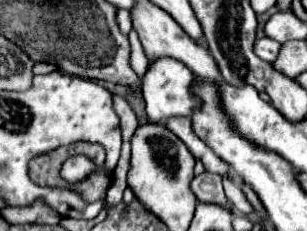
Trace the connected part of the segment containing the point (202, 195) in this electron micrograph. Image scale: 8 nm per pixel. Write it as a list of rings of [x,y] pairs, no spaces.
[[[204,171],[202,175],[196,175],[192,179],[192,191],[200,203],[214,203],[220,207],[226,207],[232,215],[242,215],[238,213],[226,199],[224,189],[222,189],[222,177]]]

